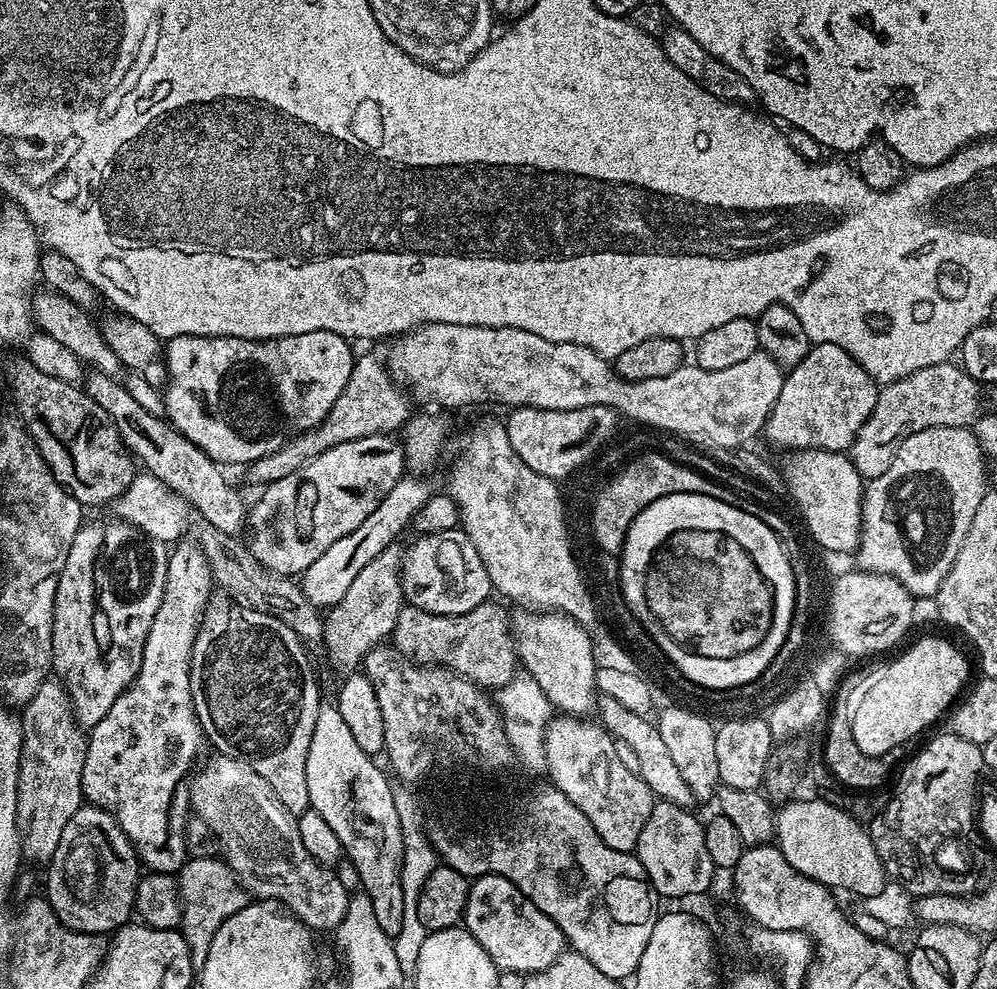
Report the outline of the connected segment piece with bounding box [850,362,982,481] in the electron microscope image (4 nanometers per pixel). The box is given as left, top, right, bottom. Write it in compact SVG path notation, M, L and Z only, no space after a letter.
M956 362L926 366L926 370L914 370L914 374L906 378L883 385L877 391L870 418L866 418L862 430L858 430L850 449L850 458L858 474L865 481L886 474L890 462L894 462L894 454L898 454L898 446L902 446L910 434L918 434L918 430L975 425L980 416L980 388L981 381L975 380Z

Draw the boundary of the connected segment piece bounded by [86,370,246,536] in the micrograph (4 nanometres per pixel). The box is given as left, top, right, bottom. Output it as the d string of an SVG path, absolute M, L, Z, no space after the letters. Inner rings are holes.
M95 370L86 376L86 391L114 422L122 442L133 457L153 476L163 482L169 491L184 497L189 505L201 517L203 523L214 526L216 530L236 536L246 528L246 504L244 500L228 485L224 477L225 469L202 451L194 442L187 440L182 433L173 428L165 419L150 414L130 394L130 390L115 377L107 376ZM141 460L141 461L140 461Z

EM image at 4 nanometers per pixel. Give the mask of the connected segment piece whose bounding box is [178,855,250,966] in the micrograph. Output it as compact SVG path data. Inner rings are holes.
M211 855L189 859L178 873L178 887L180 928L192 951L192 963L199 966L206 962L206 954L210 950L210 942L214 942L214 934L218 934L218 926L245 908L250 903L250 896L225 861Z

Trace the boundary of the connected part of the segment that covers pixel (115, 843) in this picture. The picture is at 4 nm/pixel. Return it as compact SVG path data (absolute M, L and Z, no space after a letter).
M91 806L80 807L74 818L66 822L66 830L62 830L62 838L58 838L58 850L54 850L46 871L46 898L67 928L75 932L112 934L133 919L142 865L122 826L118 826L109 812Z

